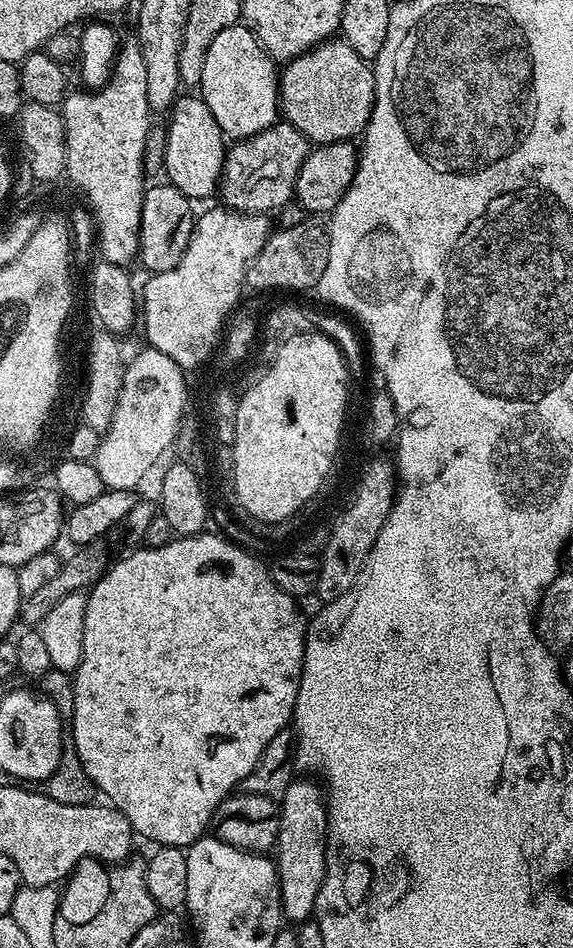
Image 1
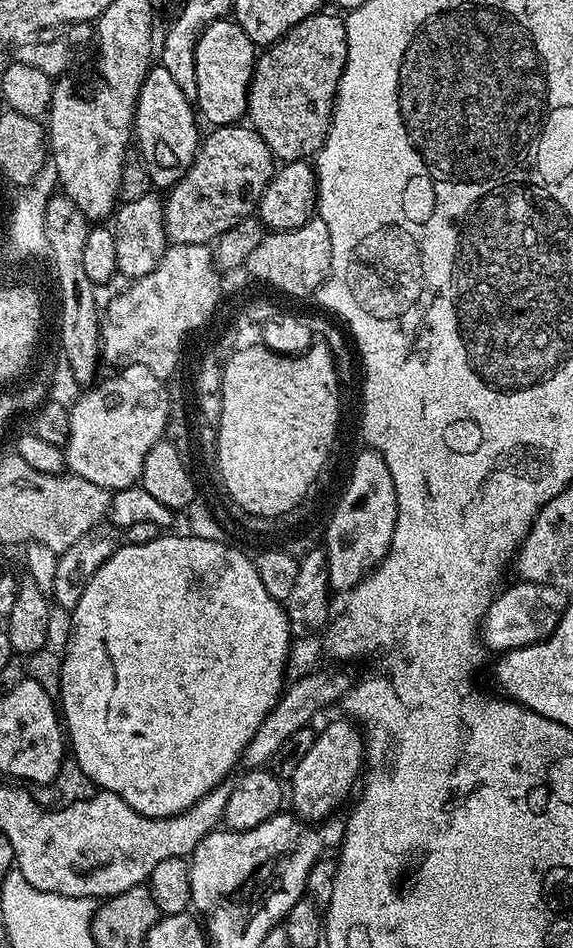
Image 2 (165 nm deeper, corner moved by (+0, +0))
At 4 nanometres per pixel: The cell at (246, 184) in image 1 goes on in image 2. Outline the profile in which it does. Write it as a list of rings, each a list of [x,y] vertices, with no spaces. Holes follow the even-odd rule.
[[[225,124],[216,126],[211,129],[212,133],[205,135],[200,141],[200,147],[196,149],[196,157],[192,165],[186,170],[186,174],[171,188],[167,189],[166,199],[164,200],[164,229],[168,235],[169,241],[174,244],[206,244],[211,245],[226,230],[230,230],[230,226],[234,226],[238,222],[242,222],[250,215],[257,211],[262,194],[266,190],[266,186],[271,182],[272,176],[276,169],[276,159],[270,150],[270,146],[266,144],[264,139],[260,137],[251,126],[237,126],[236,124]]]

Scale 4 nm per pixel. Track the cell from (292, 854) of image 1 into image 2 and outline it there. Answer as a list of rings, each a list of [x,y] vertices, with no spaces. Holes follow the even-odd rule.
[[[336,720],[315,733],[313,745],[298,762],[297,769],[290,777],[290,808],[305,822],[323,822],[333,815],[337,811],[336,807],[347,798],[352,783],[355,780],[357,783],[361,775],[364,738],[355,723],[344,720]]]

